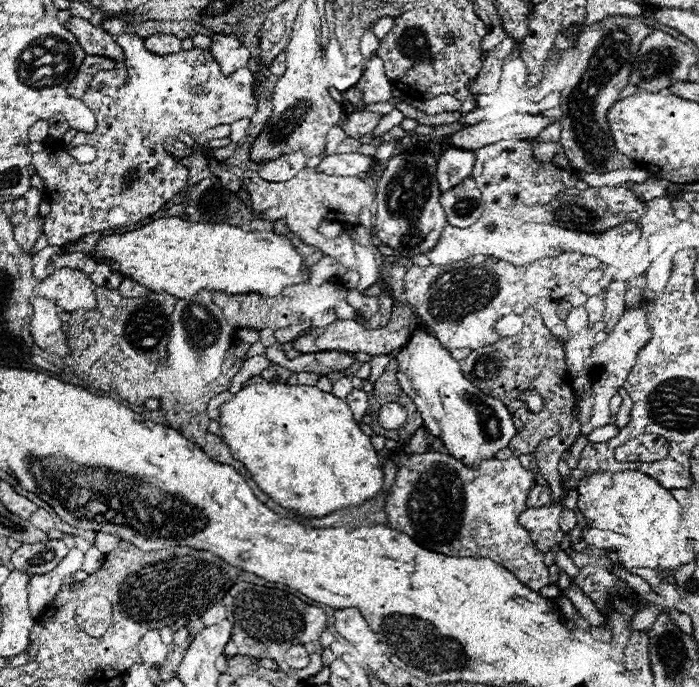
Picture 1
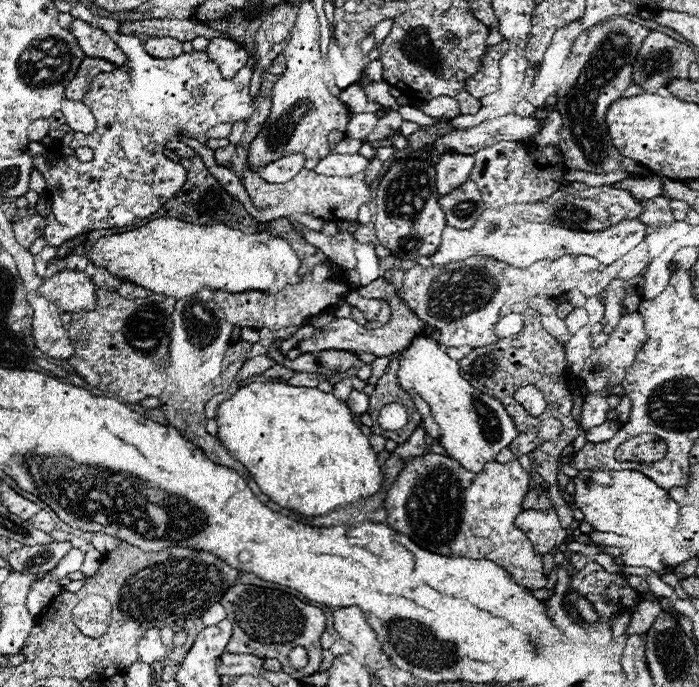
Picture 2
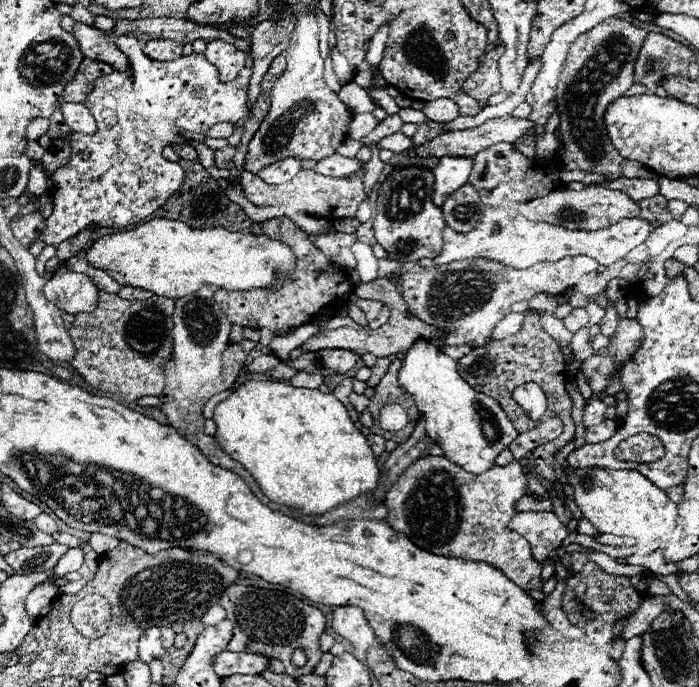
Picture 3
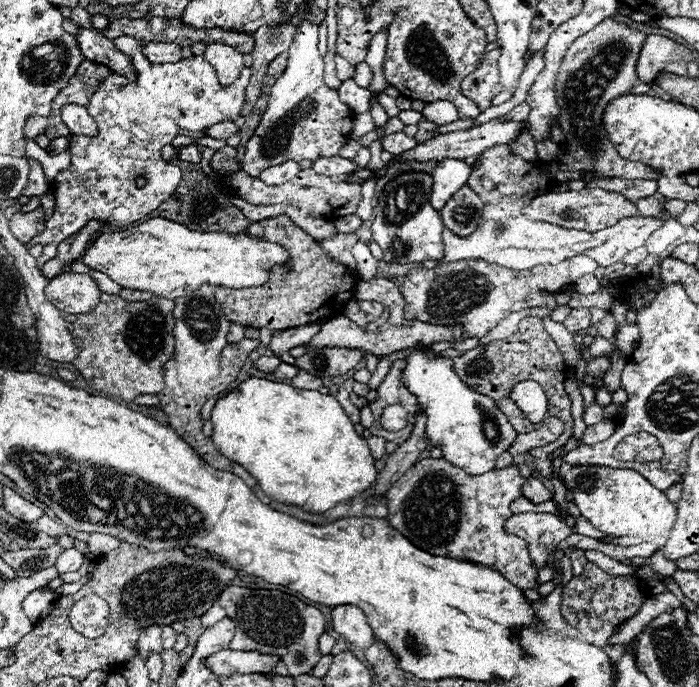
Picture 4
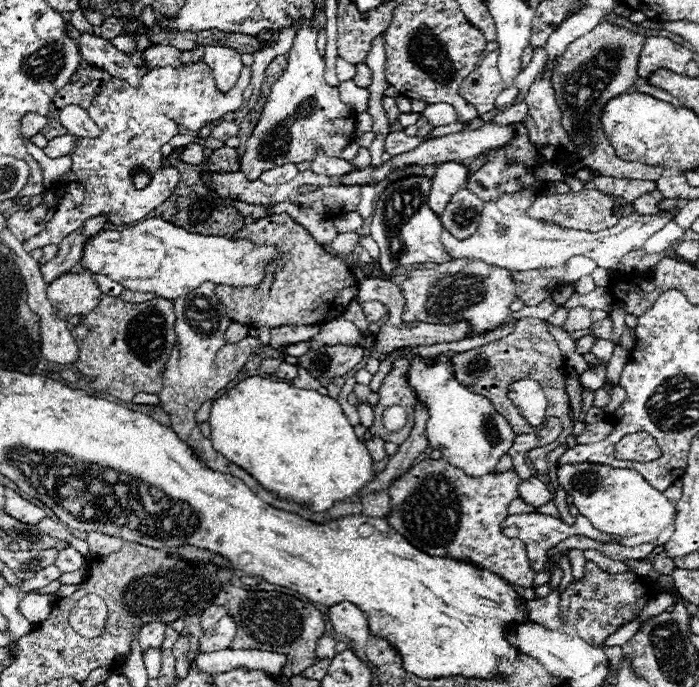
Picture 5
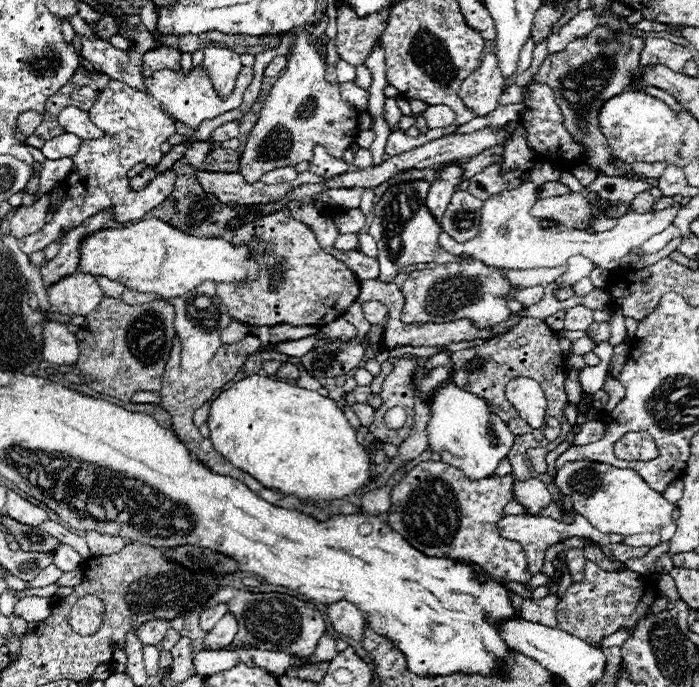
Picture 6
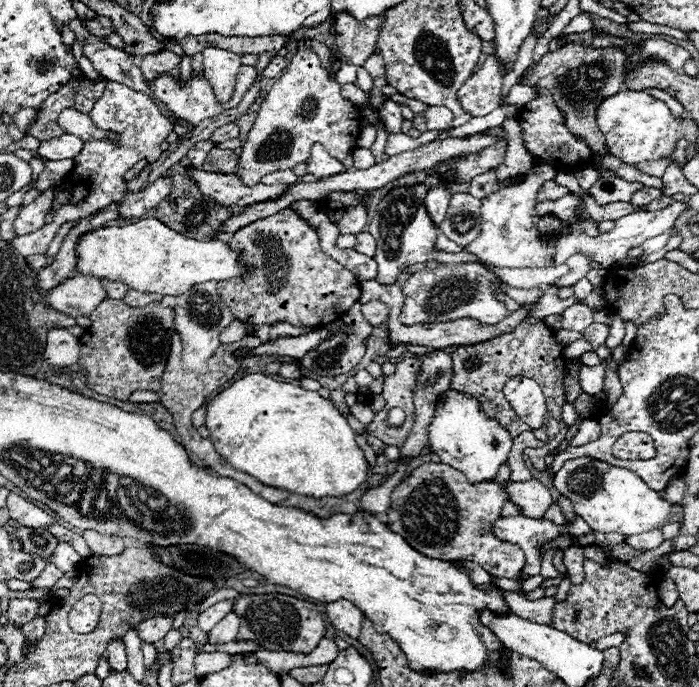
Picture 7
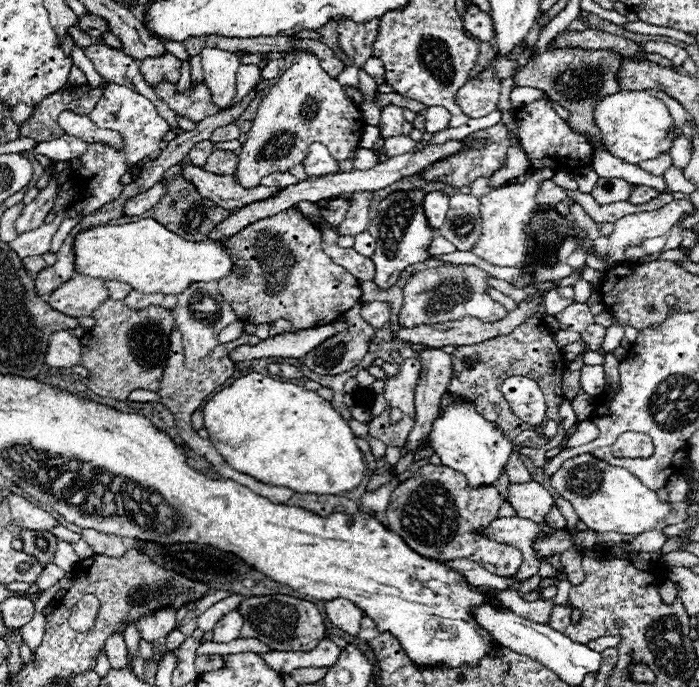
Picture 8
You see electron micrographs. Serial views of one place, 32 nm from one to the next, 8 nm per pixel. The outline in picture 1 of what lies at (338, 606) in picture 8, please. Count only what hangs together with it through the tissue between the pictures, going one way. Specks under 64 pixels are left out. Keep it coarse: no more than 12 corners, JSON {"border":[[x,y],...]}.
{"border":[[358,608],[336,610],[334,628],[358,646],[378,642]]}

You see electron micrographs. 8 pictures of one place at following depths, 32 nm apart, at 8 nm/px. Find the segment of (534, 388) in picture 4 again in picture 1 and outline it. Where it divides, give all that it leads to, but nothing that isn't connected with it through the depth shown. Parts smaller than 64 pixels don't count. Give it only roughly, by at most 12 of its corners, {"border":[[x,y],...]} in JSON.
{"border":[[536,390],[520,392],[518,398],[532,414],[540,414],[544,400]]}

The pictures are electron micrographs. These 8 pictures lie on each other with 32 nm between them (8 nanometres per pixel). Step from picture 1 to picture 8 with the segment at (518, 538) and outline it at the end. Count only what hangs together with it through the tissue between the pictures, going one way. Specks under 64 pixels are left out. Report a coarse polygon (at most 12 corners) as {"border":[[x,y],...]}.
{"border":[[426,464],[390,494],[386,518],[420,556],[468,558],[510,578],[512,546],[476,532],[504,500]]}

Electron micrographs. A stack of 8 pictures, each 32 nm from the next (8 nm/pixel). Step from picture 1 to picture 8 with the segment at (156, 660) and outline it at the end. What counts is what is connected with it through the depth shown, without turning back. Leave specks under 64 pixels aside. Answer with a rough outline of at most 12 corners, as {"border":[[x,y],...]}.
{"border":[[160,608],[138,620],[148,642],[176,628],[176,610]]}

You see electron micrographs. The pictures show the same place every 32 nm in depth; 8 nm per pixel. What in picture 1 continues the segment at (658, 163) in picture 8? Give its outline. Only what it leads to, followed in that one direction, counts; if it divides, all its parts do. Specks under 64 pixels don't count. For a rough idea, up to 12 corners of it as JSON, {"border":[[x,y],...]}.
{"border":[[608,16],[576,40],[580,74],[562,110],[574,170],[636,168],[614,144],[606,112],[630,84],[652,32]]}

